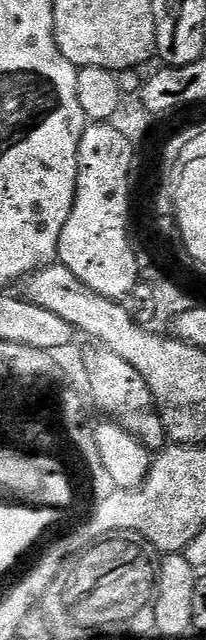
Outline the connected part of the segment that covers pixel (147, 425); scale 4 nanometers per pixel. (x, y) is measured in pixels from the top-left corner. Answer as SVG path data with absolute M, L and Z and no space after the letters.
M88 343L83 346L82 355L85 370L88 373L90 401L113 422L126 429L147 447L148 450L161 450L167 442L164 423L158 411L155 410L154 400L136 366L123 361L113 351L108 351L99 345Z

